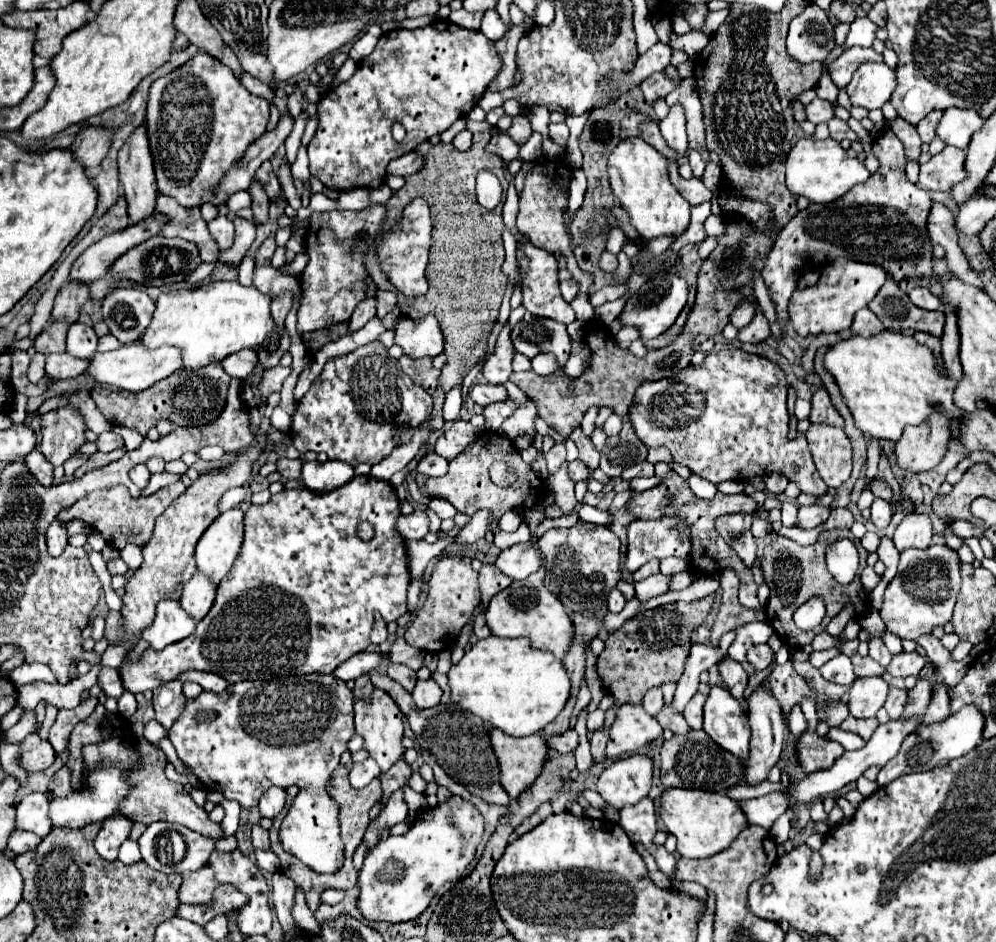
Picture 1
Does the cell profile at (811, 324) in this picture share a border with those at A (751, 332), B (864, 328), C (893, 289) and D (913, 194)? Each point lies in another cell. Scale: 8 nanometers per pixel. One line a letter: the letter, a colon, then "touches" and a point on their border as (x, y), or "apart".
A: apart
B: touches (854, 316)
C: touches (878, 292)
D: touches (857, 261)

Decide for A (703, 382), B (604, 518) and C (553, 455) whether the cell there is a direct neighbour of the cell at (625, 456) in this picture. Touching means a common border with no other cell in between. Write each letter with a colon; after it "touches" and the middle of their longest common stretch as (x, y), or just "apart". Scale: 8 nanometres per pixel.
A: touches (635, 433)
B: apart
C: apart

